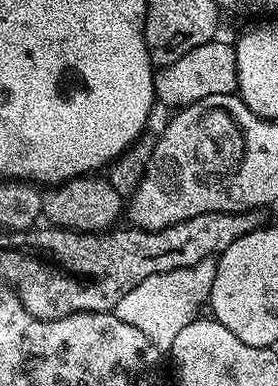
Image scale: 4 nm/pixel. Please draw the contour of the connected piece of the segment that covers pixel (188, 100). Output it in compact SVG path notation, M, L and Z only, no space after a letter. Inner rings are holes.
M214 41L204 43L191 53L183 53L179 61L160 68L156 72L153 84L157 90L155 99L158 104L172 109L190 107L195 101L203 101L203 97L216 95L232 95L237 90L237 48L232 42Z

